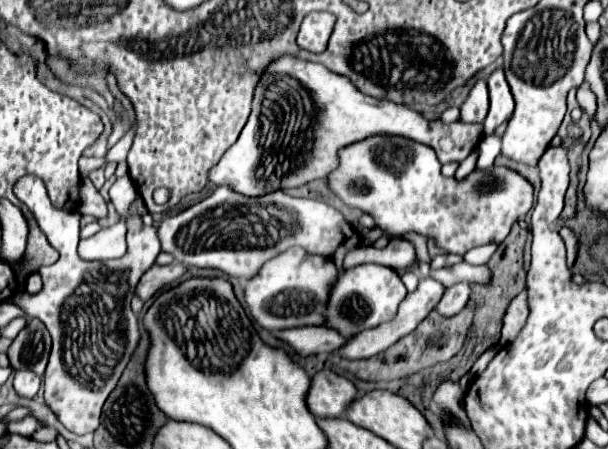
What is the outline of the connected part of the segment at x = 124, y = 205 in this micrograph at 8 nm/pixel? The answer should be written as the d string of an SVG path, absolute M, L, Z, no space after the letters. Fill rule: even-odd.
M130 176L118 178L114 182L114 186L110 188L110 202L116 206L118 212L128 212L128 206L139 196L136 188Z

